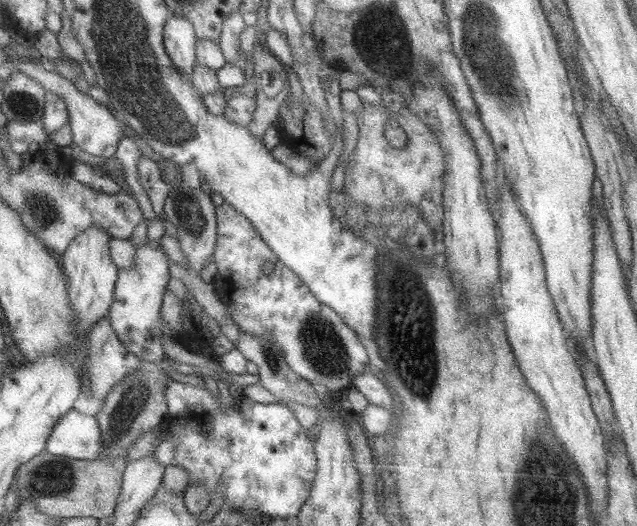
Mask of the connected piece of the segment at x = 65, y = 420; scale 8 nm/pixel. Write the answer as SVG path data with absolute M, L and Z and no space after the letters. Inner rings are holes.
M72 408L57 421L45 451L83 460L100 458L103 441L97 416L84 415Z

